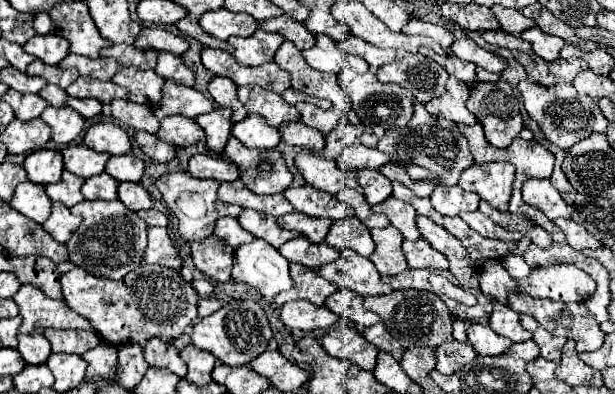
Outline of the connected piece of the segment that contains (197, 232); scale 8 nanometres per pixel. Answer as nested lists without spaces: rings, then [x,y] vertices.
[[[167,173],[161,175],[155,181],[159,193],[163,195],[165,203],[169,205],[169,209],[175,213],[177,221],[179,221],[179,233],[185,241],[195,241],[195,239],[205,239],[213,233],[215,221],[219,217],[237,217],[241,213],[241,207],[237,205],[229,205],[229,203],[221,203],[217,199],[217,189],[219,189],[219,181],[215,179],[195,179],[189,173]]]

